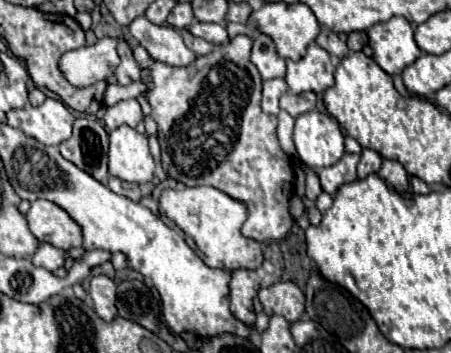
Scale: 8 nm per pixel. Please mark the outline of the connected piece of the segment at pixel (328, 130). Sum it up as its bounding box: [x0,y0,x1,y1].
[294,111,344,169]

